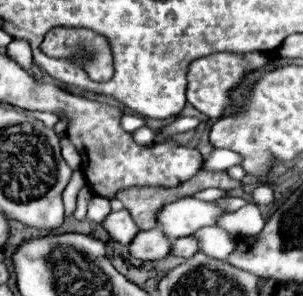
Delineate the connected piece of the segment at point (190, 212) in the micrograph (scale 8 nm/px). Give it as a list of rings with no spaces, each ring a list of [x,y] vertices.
[[[185,198],[179,202],[167,204],[159,212],[157,220],[165,236],[169,236],[171,240],[177,240],[177,238],[195,234],[199,228],[215,226],[223,214],[227,214],[227,210],[223,210],[215,202]]]

